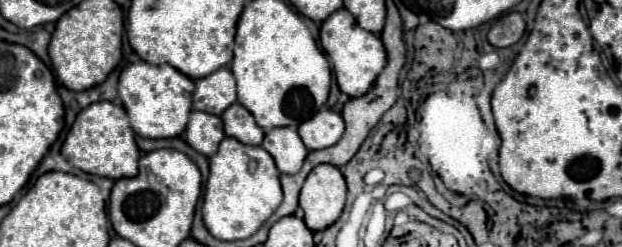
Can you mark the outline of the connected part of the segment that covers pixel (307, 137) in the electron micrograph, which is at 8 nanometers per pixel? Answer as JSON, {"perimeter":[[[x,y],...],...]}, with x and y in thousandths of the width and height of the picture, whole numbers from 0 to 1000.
{"perimeter":[[[521,437],[511,462],[505,462],[505,478],[486,494],[486,510],[479,510],[479,543],[498,607],[527,599],[540,583],[553,543],[553,486],[543,453]]]}

